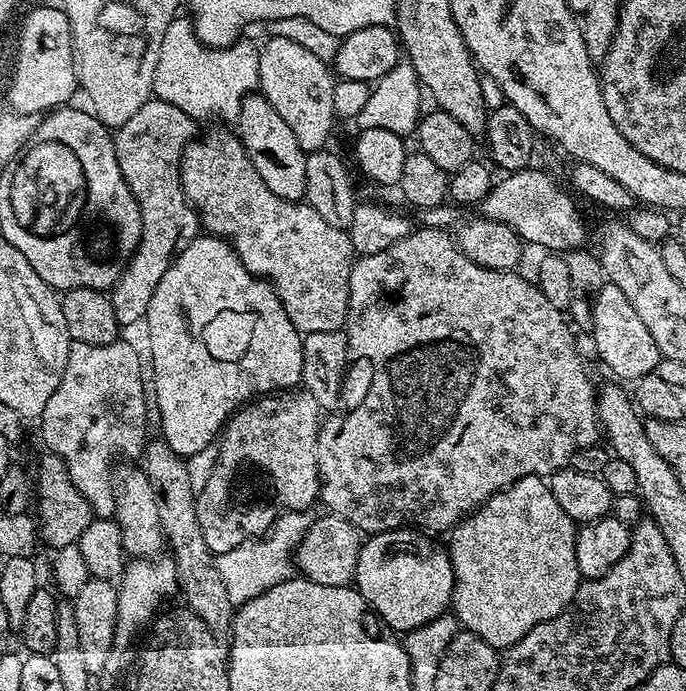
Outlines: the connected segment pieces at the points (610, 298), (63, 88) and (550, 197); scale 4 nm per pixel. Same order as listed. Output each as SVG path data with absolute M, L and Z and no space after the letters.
M606 282L592 304L590 331L601 362L617 376L613 376L617 381L640 380L646 374L650 374L650 370L654 370L654 366L658 366L662 359L654 338L650 338L650 330L646 330L642 318L638 318L634 306L626 302L626 294L622 294L622 290L618 290L618 286L613 284Z
M63 7L36 8L25 20L20 20L18 27L24 32L20 48L20 68L16 68L16 85L12 88L12 100L16 108L24 108L24 112L32 112L32 108L42 108L49 113L54 108L67 105L72 95L77 95L76 63L72 57L72 35L70 22Z
M529 166L507 173L500 178L504 180L497 179L490 194L486 194L484 199L483 219L497 220L510 226L520 235L521 240L544 248L540 250L563 254L573 248L585 247L588 228L584 225L584 216L579 206L542 169L536 167Z

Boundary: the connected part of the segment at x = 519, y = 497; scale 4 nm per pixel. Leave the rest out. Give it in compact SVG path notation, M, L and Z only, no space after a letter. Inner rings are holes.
M527 476L516 484L510 485L509 488L503 488L500 492L495 492L485 504L481 504L476 511L464 517L455 528L451 529L450 537L452 536L452 541L446 544L446 551L456 579L450 608L458 621L459 627L473 632L478 638L487 642L490 647L503 650L510 647L514 642L518 642L526 634L530 634L530 630L534 630L534 626L557 616L572 601L578 586L582 583L582 577L578 570L578 554L576 553L576 530L577 525L566 514L566 510L562 510L562 506L558 506L554 494L550 494L547 479L538 476Z

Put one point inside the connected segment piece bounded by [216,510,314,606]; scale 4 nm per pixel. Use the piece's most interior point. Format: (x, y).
(259, 564)

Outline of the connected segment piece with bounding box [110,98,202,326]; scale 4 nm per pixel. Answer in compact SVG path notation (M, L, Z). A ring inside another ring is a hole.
M153 98L147 100L128 121L122 122L120 128L115 129L112 141L118 158L118 166L122 170L122 178L126 178L134 198L139 202L142 214L140 244L136 247L136 253L132 255L132 260L124 273L121 274L120 281L110 289L114 314L118 314L118 322L121 326L136 324L139 320L141 323L147 317L150 298L154 298L154 290L158 290L158 282L162 282L162 274L166 274L166 270L172 265L180 249L190 246L190 242L194 242L197 236L201 235L200 218L196 215L192 203L186 198L180 181L180 160L197 135L196 126L198 126L197 121L184 110Z

